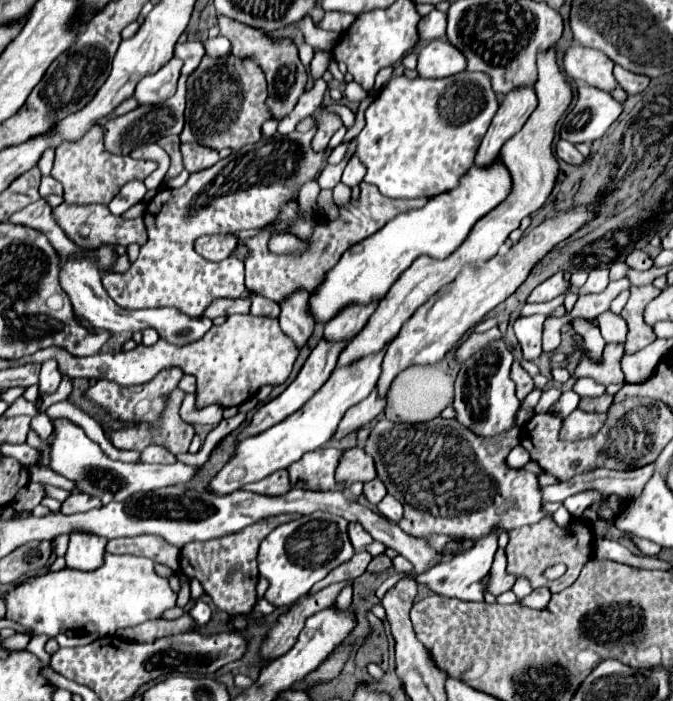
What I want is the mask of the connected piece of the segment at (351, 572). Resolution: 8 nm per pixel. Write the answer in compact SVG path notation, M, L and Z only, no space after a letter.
M357 552L357 554L353 556L353 560L341 564L337 570L329 572L329 576L325 576L325 580L317 582L317 584L313 586L313 592L321 590L321 588L325 588L325 586L329 586L329 584L333 584L333 582L353 580L353 578L361 576L361 574L367 570L367 564L371 562L371 558L373 558L373 556L371 556L369 552Z

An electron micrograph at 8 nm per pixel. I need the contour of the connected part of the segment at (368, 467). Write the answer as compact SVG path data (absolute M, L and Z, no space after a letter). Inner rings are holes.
M361 448L345 450L341 456L341 464L337 466L337 480L349 488L355 482L369 482L375 478L373 458L367 456Z

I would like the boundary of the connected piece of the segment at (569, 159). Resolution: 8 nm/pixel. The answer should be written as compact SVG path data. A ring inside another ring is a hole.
M559 140L557 142L557 156L561 160L565 160L567 164L573 164L573 166L579 166L579 164L585 162L585 156L579 154L579 150L573 144L565 142L565 140Z

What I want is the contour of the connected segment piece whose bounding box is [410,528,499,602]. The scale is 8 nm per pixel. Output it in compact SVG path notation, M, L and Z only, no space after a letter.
M493 528L493 532L489 532L487 536L475 540L473 548L469 548L469 552L457 554L453 560L441 562L437 566L433 566L429 572L418 575L413 570L410 575L414 580L417 580L418 584L427 584L433 592L437 592L441 596L459 598L459 600L465 600L465 602L483 602L481 580L489 572L487 568L483 568L483 562L487 562L487 564L493 562L493 556L495 556L495 550L497 550L497 536L499 536L499 530Z

